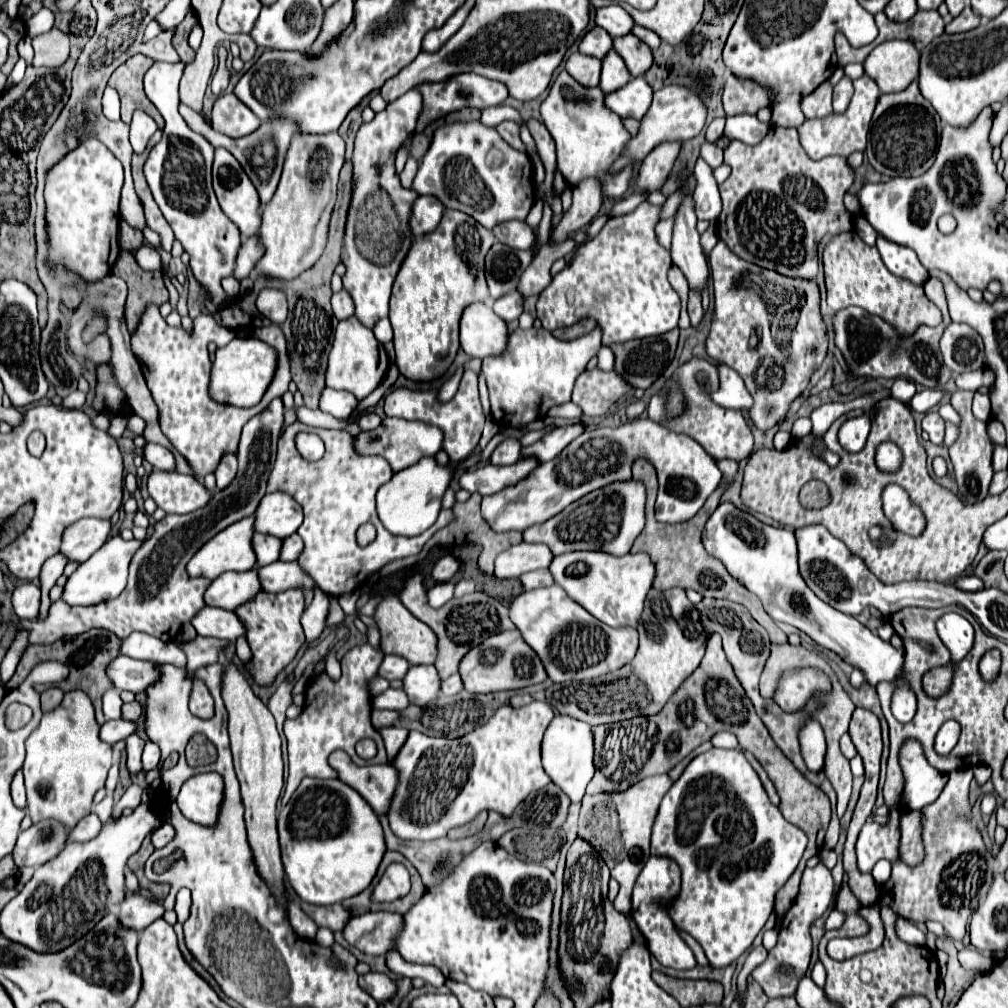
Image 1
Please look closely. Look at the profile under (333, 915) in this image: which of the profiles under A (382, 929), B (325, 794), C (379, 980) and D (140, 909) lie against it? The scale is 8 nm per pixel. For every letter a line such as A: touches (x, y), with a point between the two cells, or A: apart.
A: touches (345, 923)
B: touches (320, 904)
C: apart
D: apart

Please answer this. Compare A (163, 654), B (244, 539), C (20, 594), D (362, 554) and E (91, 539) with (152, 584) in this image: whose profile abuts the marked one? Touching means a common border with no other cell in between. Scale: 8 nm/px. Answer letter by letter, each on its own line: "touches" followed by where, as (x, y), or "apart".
A: touches (150, 635)
B: touches (204, 544)
C: touches (27, 619)
D: touches (275, 456)
E: apart

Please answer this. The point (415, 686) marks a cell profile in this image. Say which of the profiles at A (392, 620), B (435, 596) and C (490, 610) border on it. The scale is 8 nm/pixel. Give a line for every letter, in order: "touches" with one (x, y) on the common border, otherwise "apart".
A: touches (422, 664)
B: apart
C: touches (437, 671)

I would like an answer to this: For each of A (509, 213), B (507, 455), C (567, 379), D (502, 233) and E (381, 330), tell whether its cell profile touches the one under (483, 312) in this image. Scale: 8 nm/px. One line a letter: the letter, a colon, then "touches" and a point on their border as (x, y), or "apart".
A: apart
B: apart
C: touches (500, 352)
D: apart
E: apart

